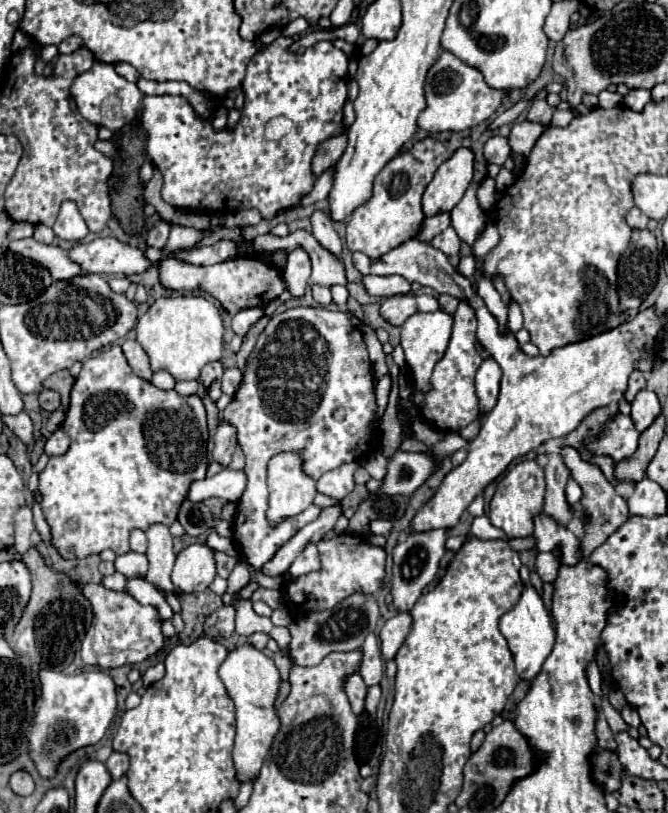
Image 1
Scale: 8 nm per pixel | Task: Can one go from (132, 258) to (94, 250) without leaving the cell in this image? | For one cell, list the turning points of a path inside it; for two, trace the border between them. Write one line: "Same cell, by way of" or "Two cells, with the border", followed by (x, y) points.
Same cell, by way of (114, 249), (93, 248)

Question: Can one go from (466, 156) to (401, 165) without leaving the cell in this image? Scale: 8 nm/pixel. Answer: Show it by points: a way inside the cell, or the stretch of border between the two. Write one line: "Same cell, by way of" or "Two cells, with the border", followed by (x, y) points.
Two cells, with the border (426, 217), (422, 208), (423, 193), (427, 185), (433, 180), (435, 171), (441, 166), (441, 163), (444, 163), (451, 157), (452, 153)

